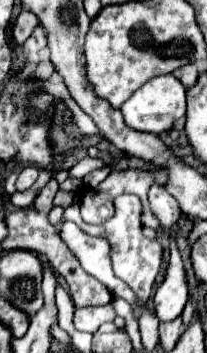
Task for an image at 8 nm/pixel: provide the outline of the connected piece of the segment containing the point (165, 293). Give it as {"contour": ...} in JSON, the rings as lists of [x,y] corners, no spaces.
{"contour":[[[170,246],[170,262],[168,262],[168,274],[166,280],[158,286],[152,302],[154,302],[154,316],[160,322],[172,322],[182,314],[182,308],[188,300],[188,282],[184,264],[180,260],[178,248]]]}

